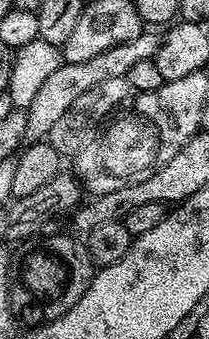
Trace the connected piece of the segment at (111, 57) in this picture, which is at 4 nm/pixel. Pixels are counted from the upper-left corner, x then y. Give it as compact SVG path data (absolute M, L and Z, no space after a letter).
M144 28L138 36L134 36L134 40L114 44L114 48L106 48L106 52L98 52L98 56L93 56L91 60L86 60L82 64L61 61L60 66L54 68L53 75L41 85L40 91L34 96L34 104L28 106L26 111L28 138L47 139L50 128L54 128L54 123L64 115L66 108L70 108L70 104L74 104L74 100L78 100L78 96L90 92L90 88L95 88L97 84L102 84L105 80L114 80L114 76L124 78L126 72L130 72L130 67L137 62L155 58L161 39L161 35L155 29Z

